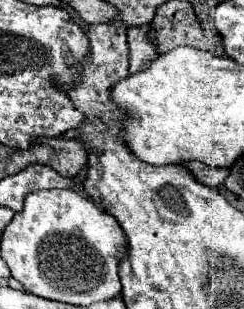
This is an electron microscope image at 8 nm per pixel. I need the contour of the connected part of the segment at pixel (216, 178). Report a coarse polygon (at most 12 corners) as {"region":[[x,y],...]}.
{"region":[[191,161],[187,169],[207,187],[219,187],[227,169]]}

